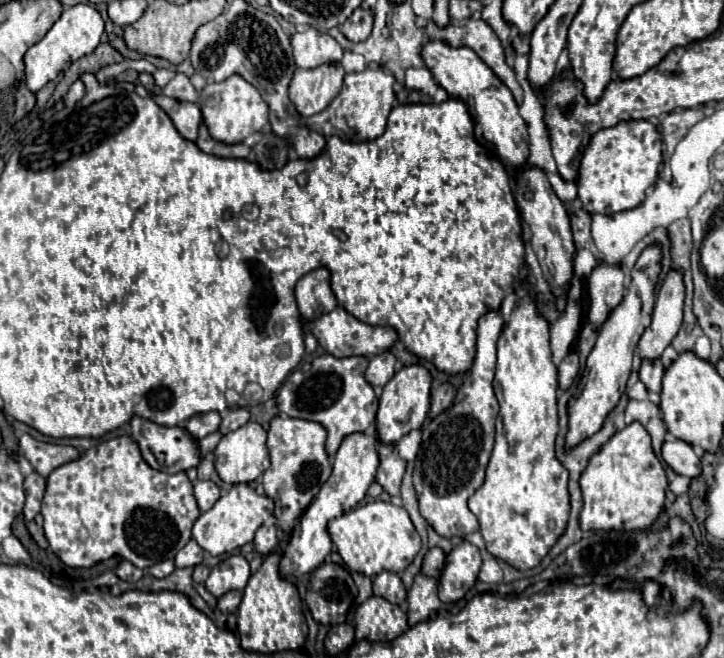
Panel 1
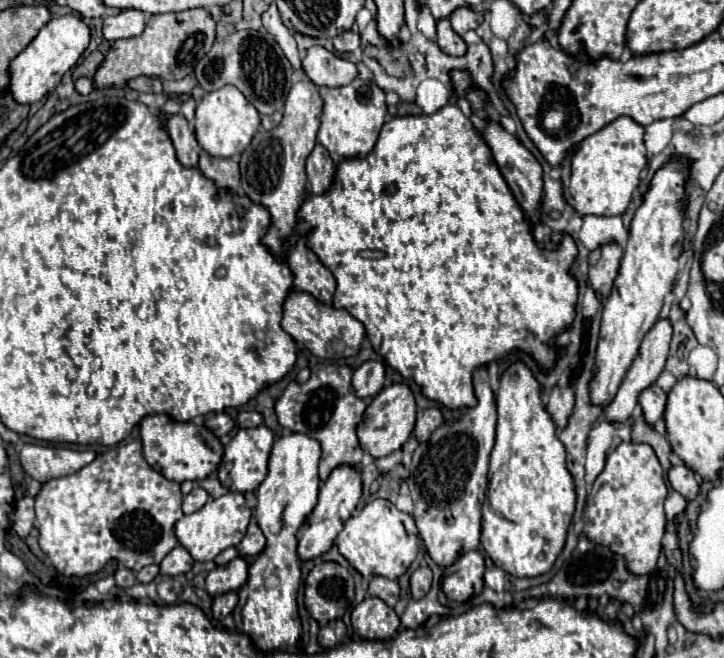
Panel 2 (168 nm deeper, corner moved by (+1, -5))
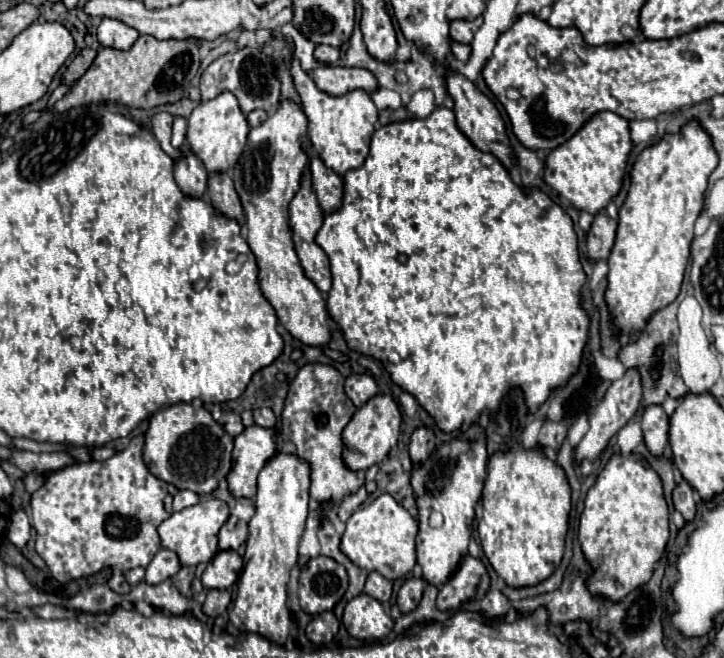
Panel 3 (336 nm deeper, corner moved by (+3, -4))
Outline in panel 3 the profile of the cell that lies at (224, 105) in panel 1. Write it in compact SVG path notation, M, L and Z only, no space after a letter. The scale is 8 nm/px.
M222 93L216 99L210 99L206 103L200 103L188 117L188 133L186 139L190 143L192 153L202 161L206 171L212 173L224 173L232 169L246 145L250 125L246 121L246 115L240 111L238 101L232 93Z

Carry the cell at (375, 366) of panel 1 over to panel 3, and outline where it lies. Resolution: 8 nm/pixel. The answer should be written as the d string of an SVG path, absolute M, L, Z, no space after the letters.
M358 373L358 375L350 375L346 379L346 395L350 397L350 401L356 407L362 407L370 397L374 397L378 391L376 381L372 375L368 373Z

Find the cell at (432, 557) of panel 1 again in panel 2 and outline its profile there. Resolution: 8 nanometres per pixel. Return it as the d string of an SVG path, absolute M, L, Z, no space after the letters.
M420 566L410 578L412 598L422 598L424 594L428 594L430 584L432 584L432 570L428 566Z

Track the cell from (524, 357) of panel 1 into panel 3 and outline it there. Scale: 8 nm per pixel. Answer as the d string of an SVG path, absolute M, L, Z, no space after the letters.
M518 445L488 461L478 531L486 559L508 587L538 585L556 571L564 555L568 515L570 485L560 465L550 461L542 449L526 451Z

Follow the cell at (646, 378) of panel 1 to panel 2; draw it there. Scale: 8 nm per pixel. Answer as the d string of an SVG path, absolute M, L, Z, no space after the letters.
M652 384L652 386L648 386L648 390L642 390L640 392L640 400L638 402L640 402L642 410L644 410L646 422L648 424L654 424L664 414L664 408L666 408L666 392L658 384Z

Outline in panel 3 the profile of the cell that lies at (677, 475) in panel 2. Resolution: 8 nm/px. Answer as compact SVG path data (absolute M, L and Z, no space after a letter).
M682 481L680 485L676 485L672 497L674 497L676 511L680 511L686 521L692 521L694 515L696 515L696 503L694 503L694 491L692 491L692 487L686 481Z

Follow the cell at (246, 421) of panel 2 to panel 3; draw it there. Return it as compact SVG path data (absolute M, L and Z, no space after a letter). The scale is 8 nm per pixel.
M256 409L254 411L254 421L256 421L256 425L266 427L266 429L276 427L276 415L274 415L272 409Z

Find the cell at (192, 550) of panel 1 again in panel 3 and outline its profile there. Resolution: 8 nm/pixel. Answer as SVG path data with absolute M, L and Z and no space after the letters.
M160 549L154 559L150 561L150 565L146 567L146 575L144 575L144 581L148 585L158 585L170 577L174 577L180 569L180 561L176 557L174 551L168 551L168 549Z

